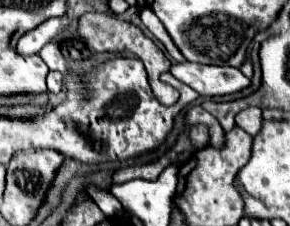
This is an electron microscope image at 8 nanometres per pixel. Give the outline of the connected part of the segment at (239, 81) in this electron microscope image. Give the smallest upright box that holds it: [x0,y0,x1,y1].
[170,63,250,97]

